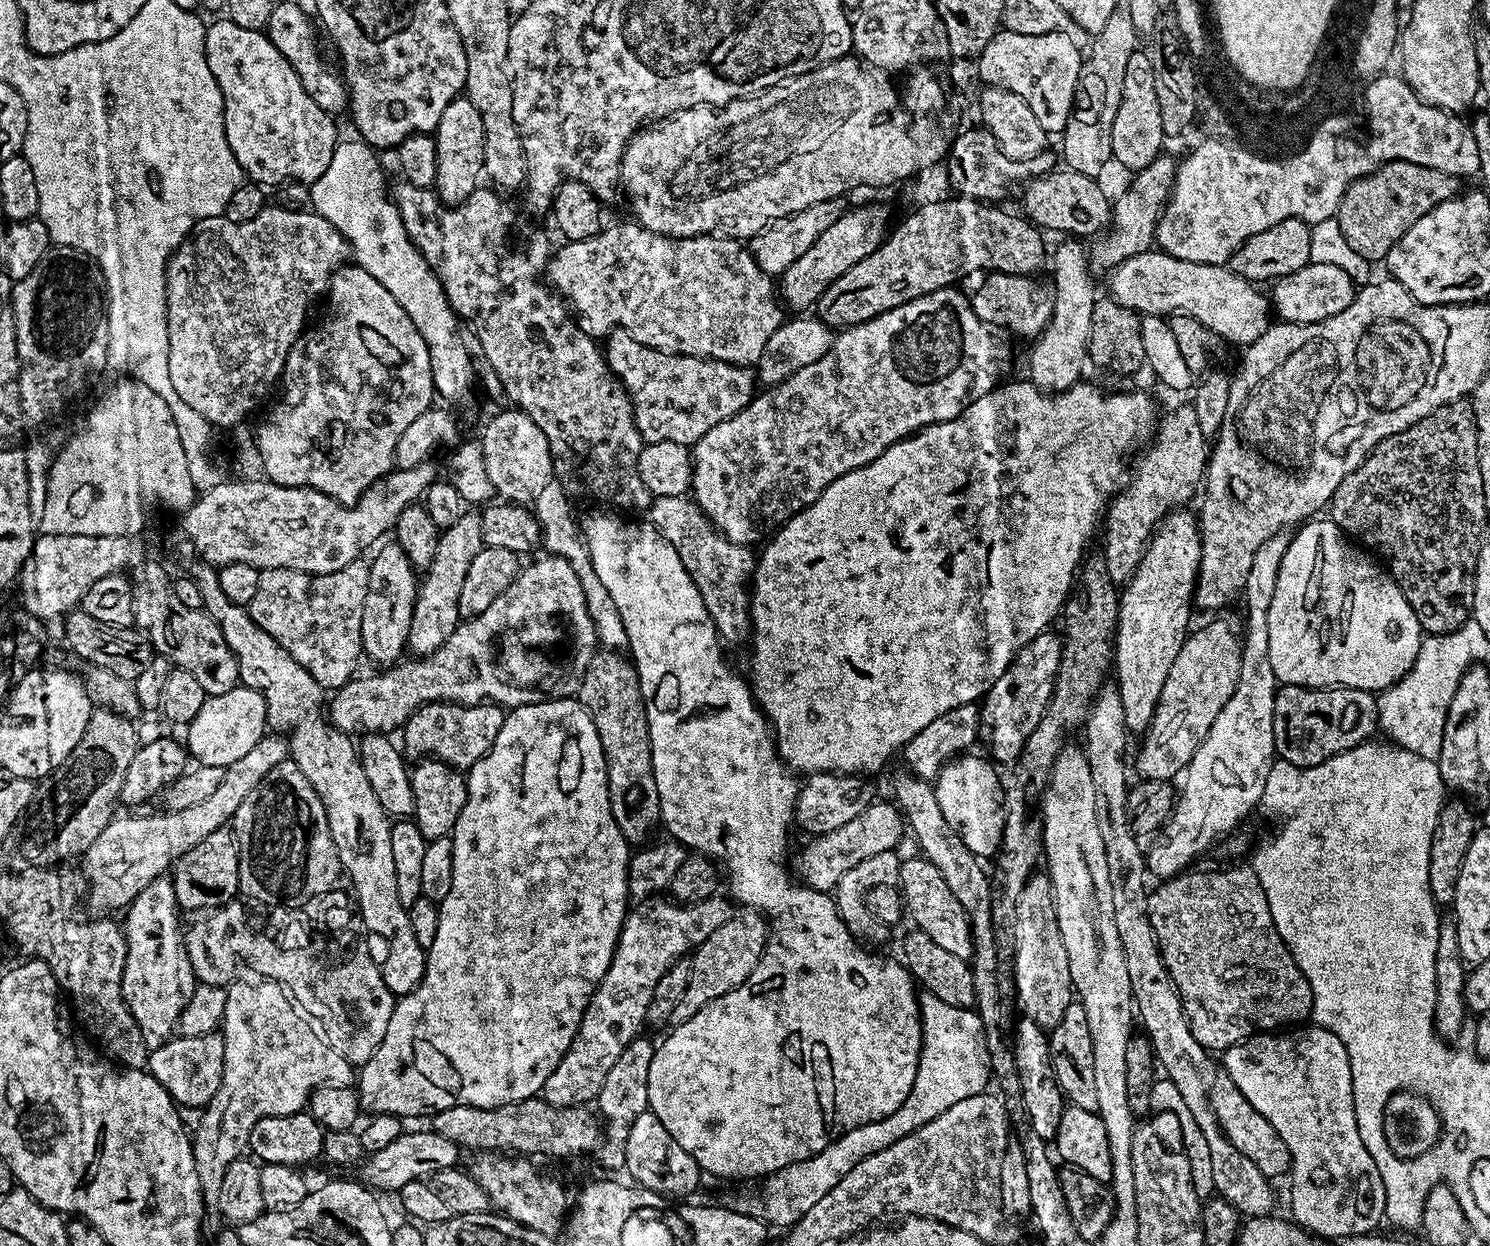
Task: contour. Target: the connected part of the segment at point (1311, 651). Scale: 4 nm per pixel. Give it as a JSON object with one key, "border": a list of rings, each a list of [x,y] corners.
{"border":[[[1312,518],[1299,525],[1298,531],[1300,533],[1289,539],[1288,549],[1282,558],[1282,566],[1278,570],[1278,582],[1274,590],[1274,598],[1270,601],[1270,614],[1268,615],[1270,666],[1274,666],[1274,674],[1280,684],[1300,684],[1304,688],[1334,688],[1337,686],[1341,688],[1361,688],[1376,694],[1381,689],[1388,688],[1402,679],[1414,666],[1421,644],[1422,629],[1414,610],[1410,606],[1410,602],[1406,602],[1406,594],[1402,594],[1402,590],[1392,579],[1391,574],[1381,567],[1367,551],[1361,550],[1351,539],[1346,538],[1344,531],[1333,520],[1330,518],[1320,519]]]}

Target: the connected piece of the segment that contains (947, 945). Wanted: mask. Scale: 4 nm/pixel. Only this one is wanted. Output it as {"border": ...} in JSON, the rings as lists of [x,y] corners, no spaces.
{"border":[[[919,854],[913,856],[913,860],[905,859],[901,863],[898,885],[907,919],[912,919],[916,923],[913,925],[919,931],[930,934],[937,946],[950,950],[950,954],[958,954],[958,958],[968,960],[972,954],[972,923],[968,920],[968,915],[959,905],[958,898],[950,894],[946,878],[938,874],[938,866],[934,866]]]}

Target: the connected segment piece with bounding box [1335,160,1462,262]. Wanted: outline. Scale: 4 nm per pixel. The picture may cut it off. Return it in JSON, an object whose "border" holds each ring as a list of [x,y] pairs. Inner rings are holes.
{"border":[[[1392,160],[1349,186],[1335,218],[1355,253],[1369,262],[1383,261],[1422,214],[1430,214],[1434,206],[1460,195],[1460,184],[1459,176],[1442,174],[1442,170],[1430,170],[1430,166],[1418,166],[1414,162]]]}

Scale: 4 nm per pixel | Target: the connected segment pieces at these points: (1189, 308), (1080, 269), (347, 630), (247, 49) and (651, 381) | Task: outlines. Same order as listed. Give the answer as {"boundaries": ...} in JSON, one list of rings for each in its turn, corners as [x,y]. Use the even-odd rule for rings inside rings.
{"boundaries":[[[[1151,250],[1113,268],[1110,279],[1111,299],[1123,308],[1133,308],[1144,316],[1192,316],[1221,341],[1233,340],[1239,346],[1247,346],[1270,327],[1269,297],[1265,293],[1263,296],[1253,281],[1243,280],[1231,267],[1222,264],[1195,264]]],[[[1064,238],[1056,248],[1056,253],[1051,253],[1050,264],[1056,267],[1056,292],[1054,288],[1054,299],[1052,302],[1052,317],[1039,336],[1035,337],[1032,348],[1032,357],[1028,360],[1028,372],[1033,384],[1041,388],[1043,392],[1065,392],[1075,384],[1081,383],[1084,372],[1084,364],[1089,363],[1088,343],[1090,342],[1090,318],[1094,315],[1094,302],[1098,298],[1098,292],[1092,285],[1093,273],[1088,267],[1088,254],[1083,244],[1076,238]]],[[[363,559],[350,562],[350,566],[342,566],[342,570],[334,570],[334,574],[310,574],[289,568],[266,568],[261,571],[258,578],[258,591],[254,593],[254,598],[246,607],[252,621],[258,626],[262,626],[262,630],[266,630],[270,634],[270,638],[274,638],[274,642],[278,642],[278,646],[282,646],[282,650],[286,650],[286,654],[290,654],[290,658],[294,658],[294,662],[298,662],[298,666],[306,669],[321,688],[335,690],[357,675],[356,667],[359,666],[360,660],[362,661],[362,605],[366,603],[366,586],[369,582],[368,564]]],[[[221,18],[221,20],[216,20],[213,24],[209,23],[207,25],[204,34],[204,49],[206,50],[206,62],[210,66],[210,74],[214,74],[224,99],[226,140],[234,154],[234,158],[238,158],[238,166],[242,166],[245,177],[249,181],[259,182],[264,186],[269,186],[268,184],[280,186],[285,182],[311,182],[317,180],[322,174],[322,170],[326,170],[326,166],[330,166],[330,158],[334,154],[338,143],[336,124],[332,121],[335,119],[329,113],[324,112],[322,106],[318,106],[318,102],[314,102],[314,98],[310,98],[310,94],[306,94],[306,90],[302,90],[302,82],[298,82],[298,74],[294,74],[290,62],[286,62],[286,58],[282,58],[282,54],[278,54],[278,50],[274,50],[274,42],[270,42],[263,31],[247,28],[246,26],[238,26],[232,20]]],[[[614,328],[606,337],[608,365],[617,380],[624,383],[632,399],[634,422],[647,443],[678,442],[694,445],[706,430],[714,430],[718,422],[738,414],[757,395],[758,380],[748,366],[727,364],[722,360],[708,360],[705,356],[681,356],[678,352],[663,352],[638,342],[625,328]]]]}

